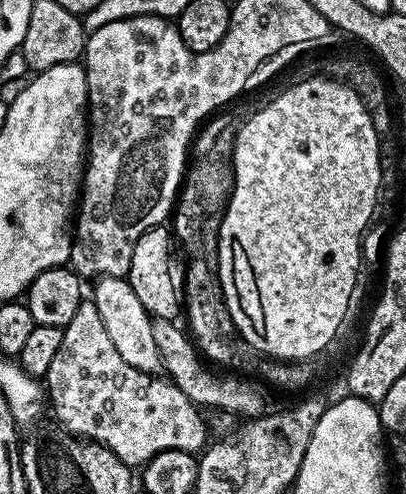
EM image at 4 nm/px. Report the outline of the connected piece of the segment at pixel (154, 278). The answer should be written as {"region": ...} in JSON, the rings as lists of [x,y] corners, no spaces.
{"region":[[[160,224],[145,231],[141,240],[137,240],[126,279],[133,288],[133,292],[137,292],[137,300],[141,300],[141,304],[145,304],[147,313],[151,315],[152,319],[175,320],[178,319],[178,314],[180,317],[183,304],[184,271],[185,262],[177,249],[177,242],[172,231],[166,225]]]}

